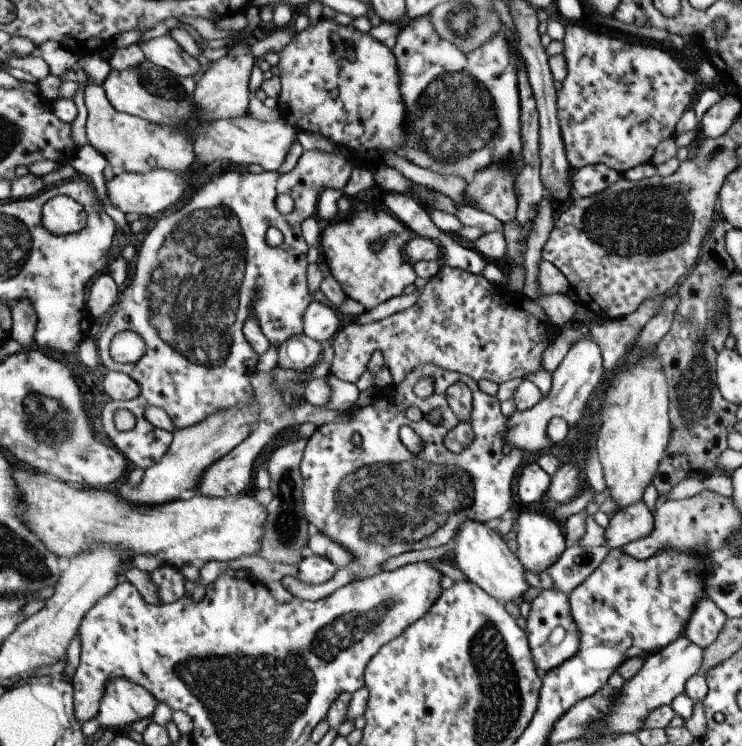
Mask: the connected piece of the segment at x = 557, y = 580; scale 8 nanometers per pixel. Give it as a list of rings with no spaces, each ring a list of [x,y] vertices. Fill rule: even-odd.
[[[573,545],[567,548],[563,552],[563,557],[559,558],[558,562],[555,562],[553,566],[547,568],[545,572],[526,572],[527,582],[533,588],[539,588],[542,590],[549,590],[549,588],[558,589],[559,592],[565,592],[571,595],[573,590],[580,586],[599,568],[599,564],[609,554],[609,548],[607,546],[599,546],[596,548],[589,548],[589,546]]]

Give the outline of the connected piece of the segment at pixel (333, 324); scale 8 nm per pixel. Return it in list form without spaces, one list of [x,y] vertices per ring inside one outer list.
[[[313,301],[303,316],[303,334],[321,343],[333,340],[341,330],[335,311],[331,305]]]

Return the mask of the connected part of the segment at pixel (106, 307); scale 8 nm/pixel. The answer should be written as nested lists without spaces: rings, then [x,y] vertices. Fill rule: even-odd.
[[[103,272],[96,278],[89,287],[87,300],[88,311],[95,321],[109,313],[119,301],[121,291],[111,274]]]

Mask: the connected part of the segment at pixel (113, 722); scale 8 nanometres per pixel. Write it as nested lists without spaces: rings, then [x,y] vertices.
[[[127,678],[112,679],[107,682],[97,720],[101,730],[123,728],[137,720],[152,718],[158,701],[149,690]]]

